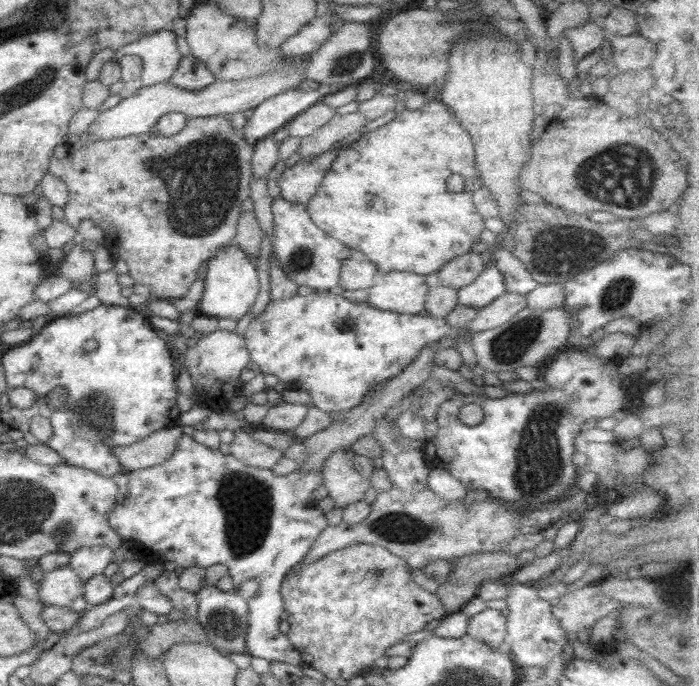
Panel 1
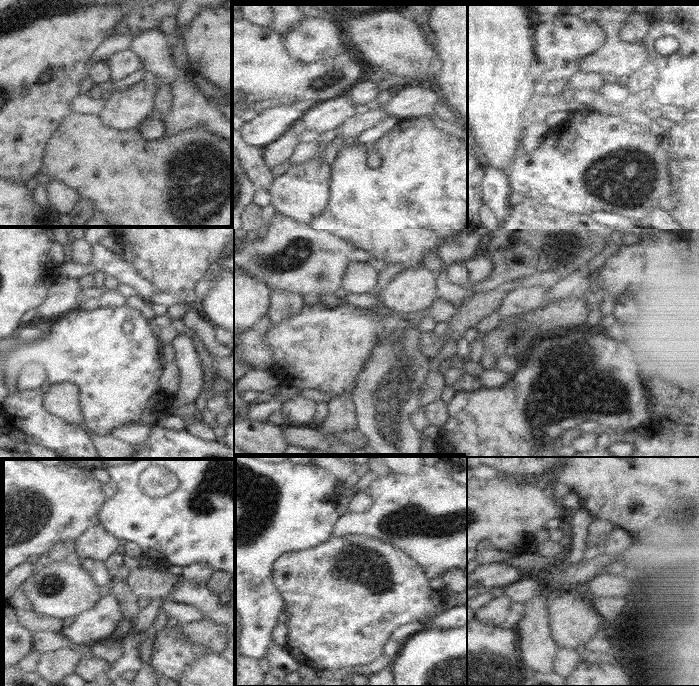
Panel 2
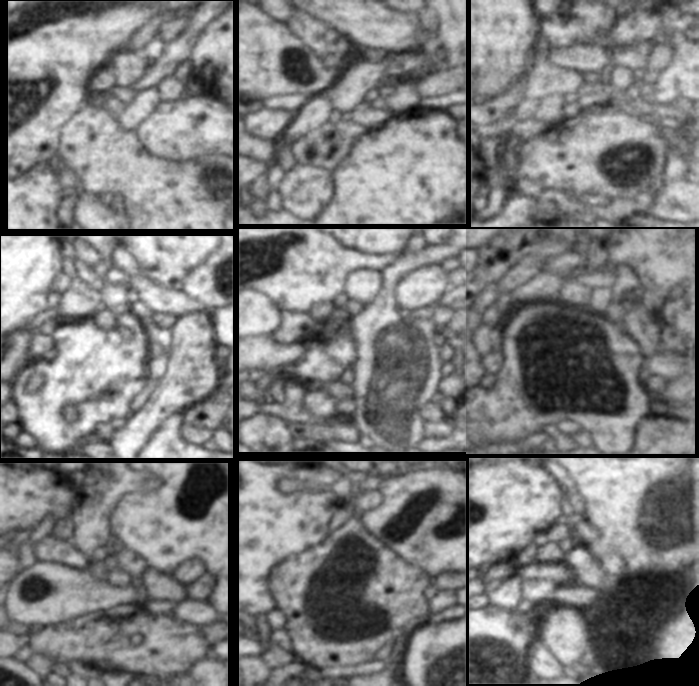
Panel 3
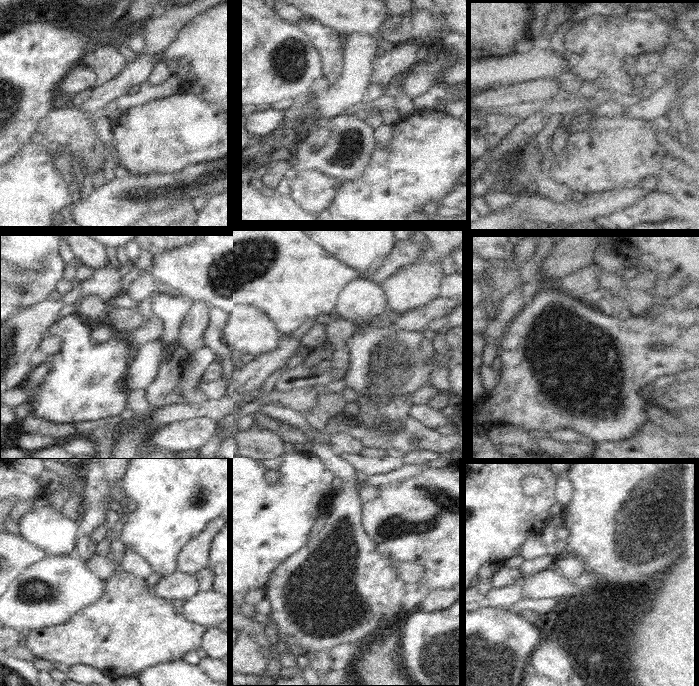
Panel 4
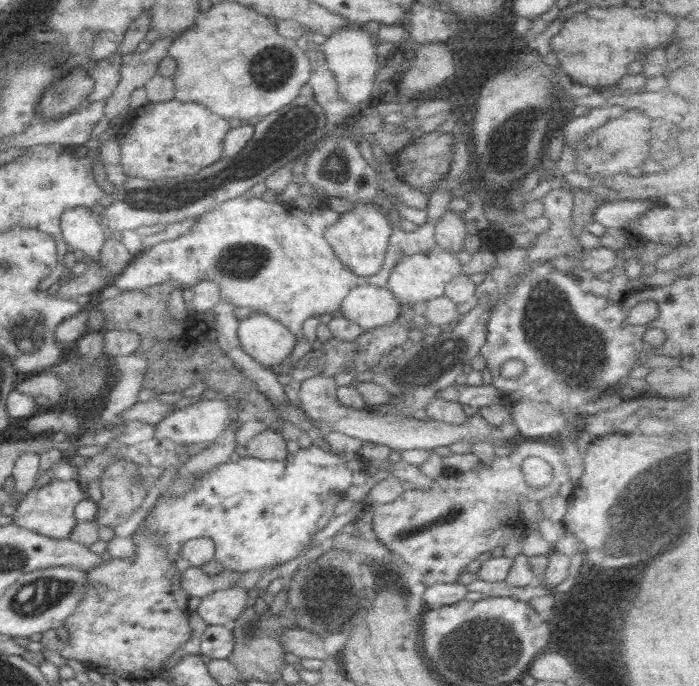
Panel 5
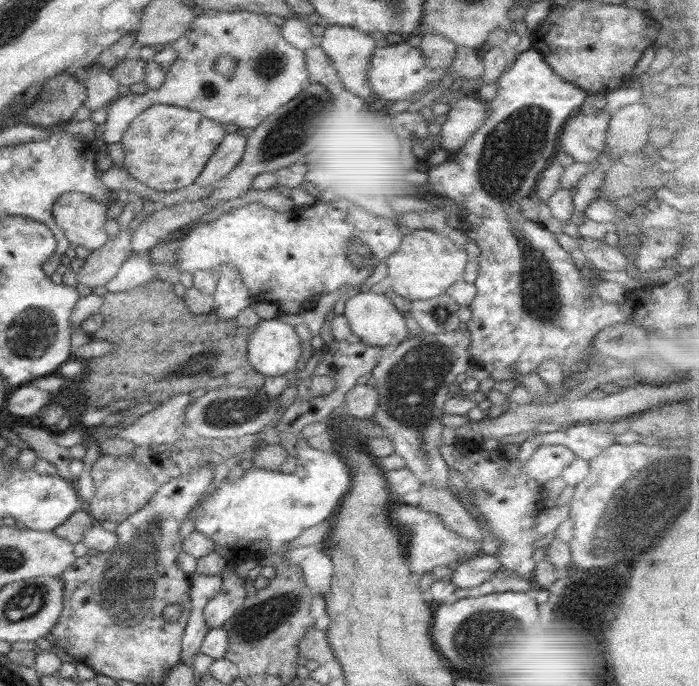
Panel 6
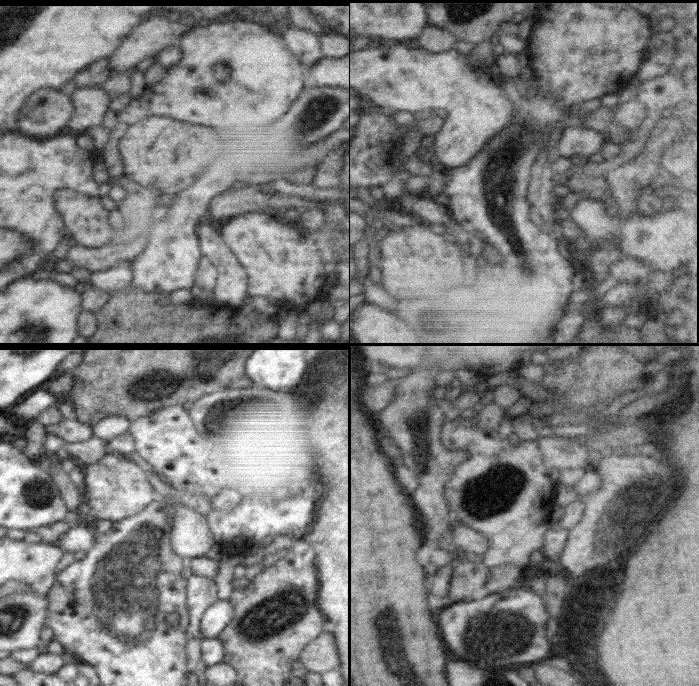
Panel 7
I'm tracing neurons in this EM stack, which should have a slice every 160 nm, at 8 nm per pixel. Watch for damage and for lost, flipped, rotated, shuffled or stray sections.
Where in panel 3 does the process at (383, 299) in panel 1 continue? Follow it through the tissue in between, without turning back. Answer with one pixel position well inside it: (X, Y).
(423, 288)

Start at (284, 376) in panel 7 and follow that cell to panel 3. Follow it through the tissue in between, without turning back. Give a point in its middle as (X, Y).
(246, 313)

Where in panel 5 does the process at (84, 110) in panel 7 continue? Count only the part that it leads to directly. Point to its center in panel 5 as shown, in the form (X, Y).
(106, 74)

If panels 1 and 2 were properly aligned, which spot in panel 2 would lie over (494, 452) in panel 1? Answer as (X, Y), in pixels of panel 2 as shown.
(494, 451)

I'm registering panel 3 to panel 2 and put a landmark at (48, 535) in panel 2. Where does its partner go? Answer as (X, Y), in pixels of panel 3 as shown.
(37, 537)

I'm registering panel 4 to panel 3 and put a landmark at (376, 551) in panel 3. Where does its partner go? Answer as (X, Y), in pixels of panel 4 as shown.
(364, 546)

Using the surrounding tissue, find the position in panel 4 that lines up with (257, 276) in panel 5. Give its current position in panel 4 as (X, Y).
(253, 278)

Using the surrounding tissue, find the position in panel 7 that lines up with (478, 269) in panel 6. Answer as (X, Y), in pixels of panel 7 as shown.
(475, 272)

